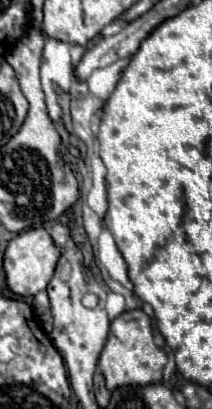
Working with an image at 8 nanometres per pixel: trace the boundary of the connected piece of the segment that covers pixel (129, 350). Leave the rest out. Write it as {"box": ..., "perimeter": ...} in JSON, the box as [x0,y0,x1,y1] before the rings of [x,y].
{"box":[100,309,166,391],"perimeter":[[[142,309],[126,311],[124,315],[112,321],[108,343],[100,355],[100,371],[106,377],[106,387],[110,391],[126,385],[144,387],[162,383],[162,369],[166,367],[166,361],[166,351],[154,343],[152,319]]]}

